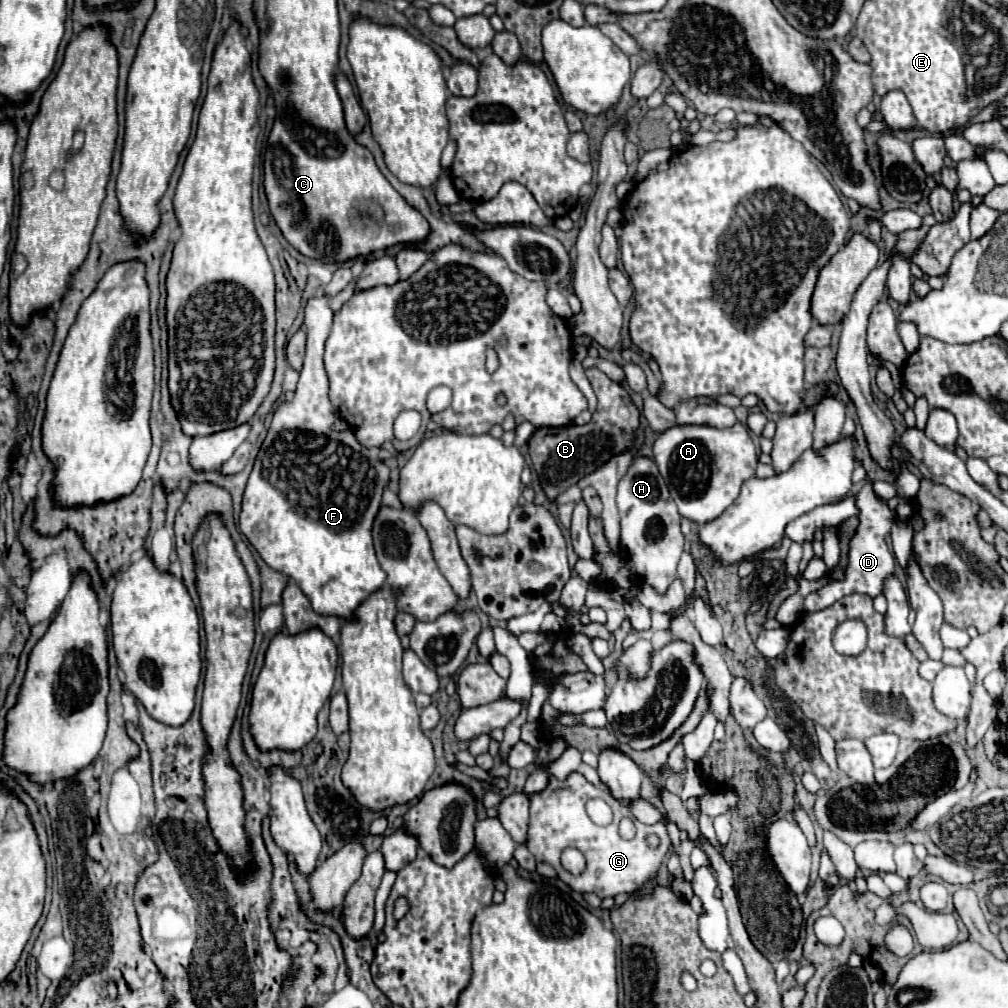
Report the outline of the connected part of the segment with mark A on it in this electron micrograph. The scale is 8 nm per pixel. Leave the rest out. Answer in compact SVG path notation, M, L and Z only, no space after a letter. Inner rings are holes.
M738 421L728 429L710 425L674 425L656 439L654 461L680 515L696 523L708 523L734 503L740 485L756 473L758 455L748 427Z

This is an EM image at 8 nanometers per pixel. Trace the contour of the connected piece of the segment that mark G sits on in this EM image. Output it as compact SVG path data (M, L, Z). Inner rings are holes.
M580 773L570 775L566 781L550 779L548 787L542 793L530 797L530 823L528 823L526 847L538 861L552 865L556 869L558 877L578 893L596 893L600 899L616 897L618 893L634 893L640 885L644 885L646 881L650 881L656 875L656 869L664 861L668 845L670 845L670 837L668 837L664 825L640 823L628 807L616 805L614 799L606 791L588 783ZM594 797L602 797L614 811L614 821L606 827L592 823L590 817L586 815L584 805L588 799L594 799ZM622 817L630 817L636 825L636 835L630 841L626 841L618 835L618 823ZM650 833L660 837L658 847L650 847L646 843L646 837ZM566 847L576 847L586 857L586 869L580 875L572 875L570 871L566 871L562 867L560 853Z

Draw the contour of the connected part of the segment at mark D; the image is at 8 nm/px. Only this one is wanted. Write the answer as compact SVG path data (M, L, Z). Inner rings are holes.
M866 481L864 487L860 489L860 493L856 495L858 499L858 517L860 517L860 525L850 541L850 549L848 549L848 565L844 571L844 579L842 581L832 581L826 587L822 587L822 607L830 607L832 603L836 603L838 599L852 595L852 593L866 593L870 597L876 597L882 593L882 583L886 583L886 575L894 575L896 573L896 563L892 553L888 551L886 545L886 535L890 533L892 521L894 521L894 513L890 511L890 507L886 507L882 501L878 501L878 497L872 491L872 481Z

